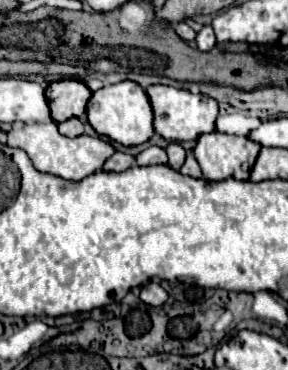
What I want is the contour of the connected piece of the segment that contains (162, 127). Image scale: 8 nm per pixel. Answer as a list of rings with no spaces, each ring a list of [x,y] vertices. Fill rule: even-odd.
[[[152,85],[146,89],[150,97],[150,105],[154,111],[154,131],[168,141],[192,141],[202,133],[210,133],[214,129],[214,121],[218,115],[218,103],[208,95],[192,95],[190,91],[176,89],[170,85]]]

